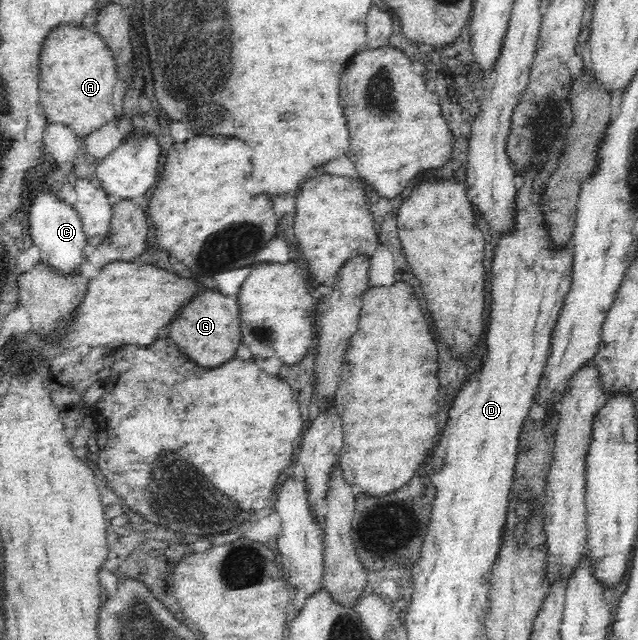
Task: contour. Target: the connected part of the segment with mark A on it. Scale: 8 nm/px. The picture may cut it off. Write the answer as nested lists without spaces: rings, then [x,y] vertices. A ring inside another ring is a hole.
[[[61,26],[52,31],[44,41],[43,51],[41,51],[39,79],[40,107],[48,123],[63,123],[79,137],[85,139],[87,135],[91,135],[93,131],[101,129],[116,118],[111,102],[117,85],[116,61],[105,40],[89,28],[75,29]]]

